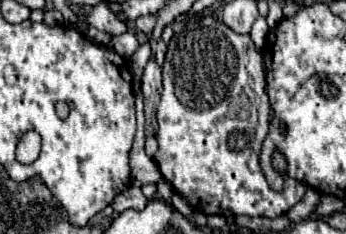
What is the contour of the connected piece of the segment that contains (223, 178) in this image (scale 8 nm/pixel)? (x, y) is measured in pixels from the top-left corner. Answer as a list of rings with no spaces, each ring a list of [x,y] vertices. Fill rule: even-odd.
[[[216,17],[200,21],[186,21],[178,33],[174,33],[164,71],[164,91],[158,103],[158,153],[156,163],[162,177],[174,187],[176,193],[188,199],[194,211],[204,215],[262,215],[280,217],[288,213],[306,191],[304,183],[290,181],[290,189],[274,191],[262,175],[255,137],[267,136],[269,131],[270,104],[266,91],[265,68],[262,51],[256,51],[248,35],[238,35]]]

